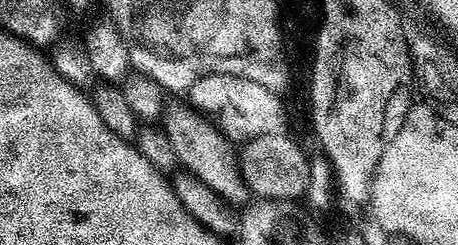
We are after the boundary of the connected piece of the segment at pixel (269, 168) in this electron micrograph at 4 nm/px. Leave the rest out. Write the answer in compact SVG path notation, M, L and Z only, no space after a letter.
M288 132L259 135L259 139L251 139L240 146L237 165L254 198L296 202L308 194L311 157L301 150L295 138L289 136Z

